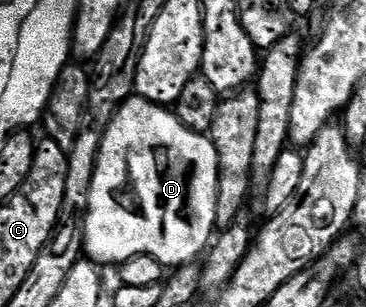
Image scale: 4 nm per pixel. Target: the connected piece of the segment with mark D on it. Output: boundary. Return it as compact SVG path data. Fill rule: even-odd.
M138 96L128 98L103 131L97 168L93 172L93 188L82 219L86 257L96 264L122 264L133 256L153 256L164 268L194 263L195 257L208 249L217 230L218 183L217 148L213 148L207 134L185 128L174 109Z

